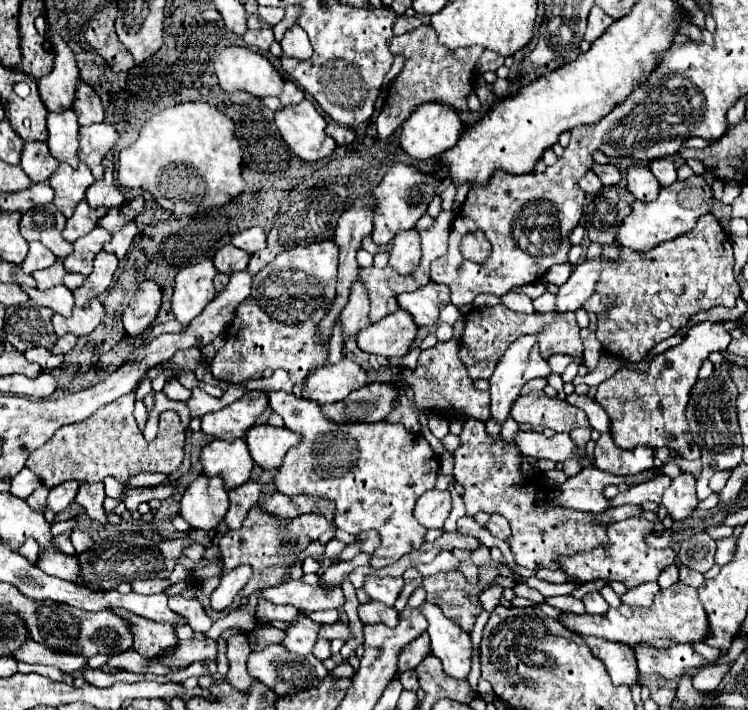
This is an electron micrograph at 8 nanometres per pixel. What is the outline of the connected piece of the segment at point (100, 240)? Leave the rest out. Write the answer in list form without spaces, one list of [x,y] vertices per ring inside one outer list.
[[[96,227],[88,235],[76,239],[74,241],[74,251],[68,257],[62,259],[64,269],[70,271],[70,273],[90,275],[92,273],[92,261],[94,261],[96,253],[100,253],[102,245],[110,239],[112,239],[112,235],[102,227]]]

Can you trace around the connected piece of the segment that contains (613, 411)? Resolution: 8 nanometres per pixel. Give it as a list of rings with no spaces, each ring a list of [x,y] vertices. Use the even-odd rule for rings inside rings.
[[[704,321],[692,325],[680,345],[656,355],[648,371],[638,373],[622,367],[610,379],[600,383],[594,399],[606,409],[610,417],[610,433],[614,443],[620,449],[634,449],[638,445],[652,449],[668,447],[686,461],[700,459],[700,449],[692,441],[686,421],[686,405],[690,401],[690,391],[698,381],[698,371],[704,359],[708,359],[712,351],[726,349],[730,341],[732,335],[728,329],[724,329],[722,321]]]

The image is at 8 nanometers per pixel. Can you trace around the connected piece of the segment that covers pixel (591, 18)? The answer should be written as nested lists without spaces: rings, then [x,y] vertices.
[[[594,5],[594,9],[590,11],[588,15],[588,27],[586,27],[586,33],[584,33],[584,41],[592,43],[596,41],[600,35],[604,35],[604,31],[614,23],[612,17],[608,17],[606,13],[602,13],[602,9],[598,9]]]

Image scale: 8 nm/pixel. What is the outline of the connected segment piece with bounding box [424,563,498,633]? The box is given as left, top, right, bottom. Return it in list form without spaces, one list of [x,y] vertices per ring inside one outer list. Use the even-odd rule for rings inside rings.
[[[488,563],[486,569],[480,567],[480,581],[478,585],[470,585],[462,573],[438,573],[432,577],[424,577],[426,601],[438,605],[446,617],[456,621],[464,631],[472,631],[476,615],[482,611],[478,595],[494,585],[498,571],[494,563]]]

